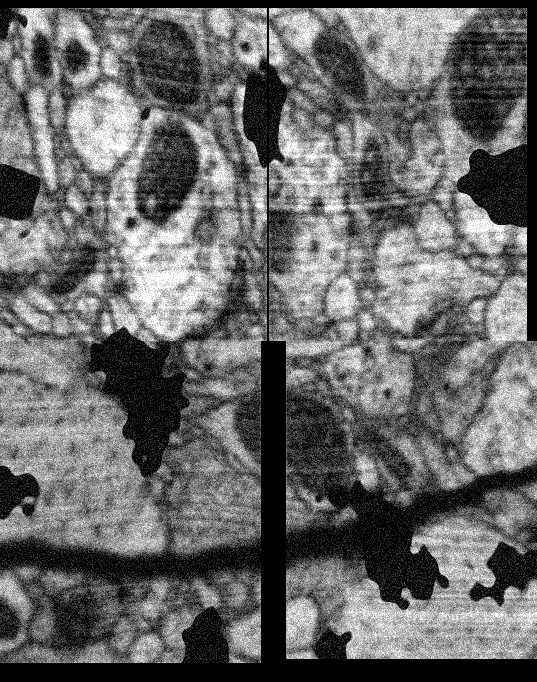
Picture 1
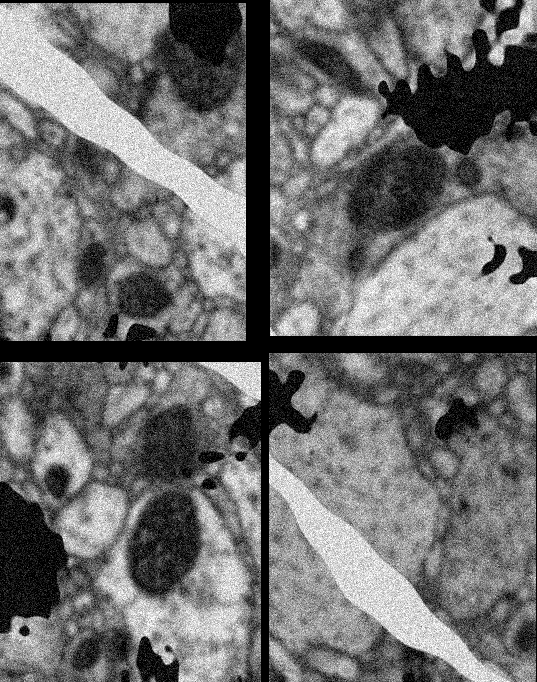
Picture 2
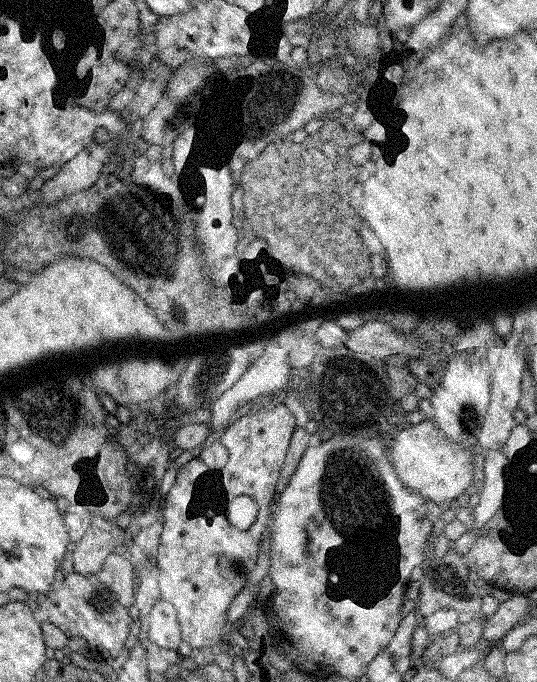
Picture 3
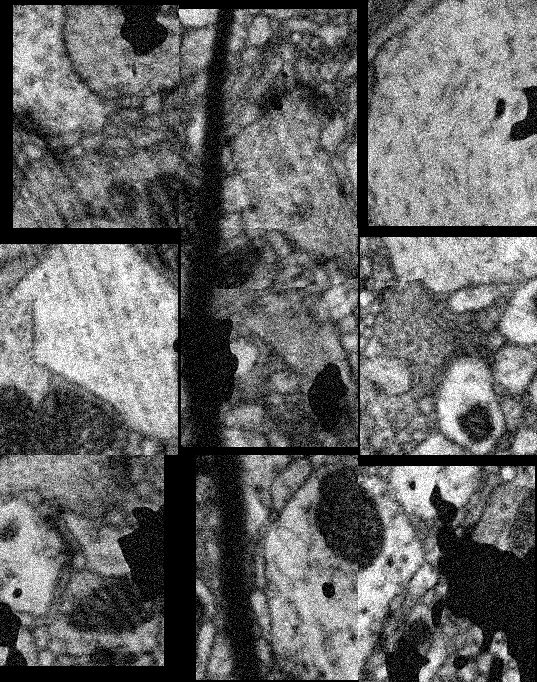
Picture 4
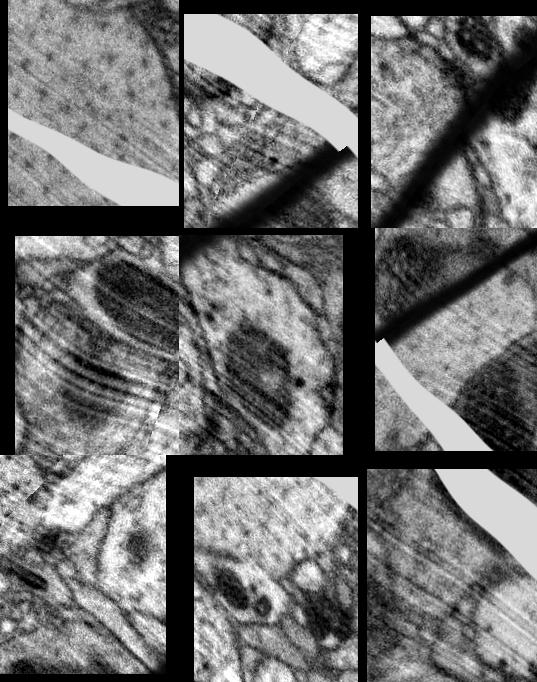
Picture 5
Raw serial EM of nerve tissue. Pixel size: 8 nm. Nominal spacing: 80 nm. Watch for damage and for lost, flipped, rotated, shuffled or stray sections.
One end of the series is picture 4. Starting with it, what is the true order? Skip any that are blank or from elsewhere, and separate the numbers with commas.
4, 2, 3, 1, 5

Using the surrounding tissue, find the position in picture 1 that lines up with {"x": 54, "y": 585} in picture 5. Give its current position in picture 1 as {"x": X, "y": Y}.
{"x": 432, "y": 478}

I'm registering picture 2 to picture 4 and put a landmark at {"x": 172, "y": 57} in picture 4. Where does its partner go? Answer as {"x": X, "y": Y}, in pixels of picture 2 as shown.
{"x": 407, "y": 30}

